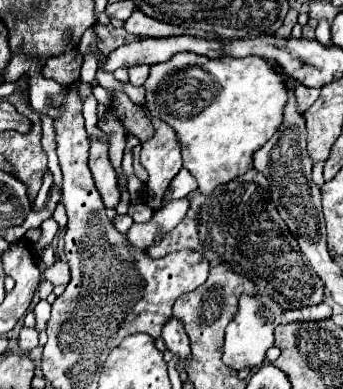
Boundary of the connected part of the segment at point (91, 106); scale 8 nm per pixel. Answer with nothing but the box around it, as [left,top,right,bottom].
[82,95,109,141]

